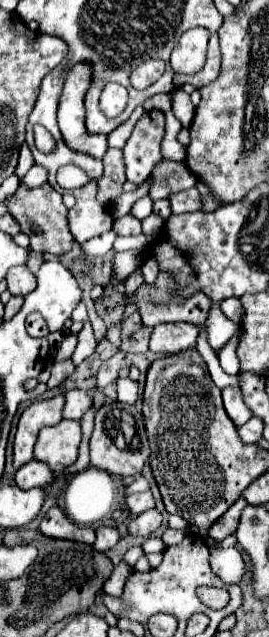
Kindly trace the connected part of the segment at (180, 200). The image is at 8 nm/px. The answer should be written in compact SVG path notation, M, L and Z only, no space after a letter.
M196 188L188 190L188 192L178 192L170 196L170 204L172 204L172 212L174 214L184 214L184 212L200 212L202 210L202 198L200 192Z

